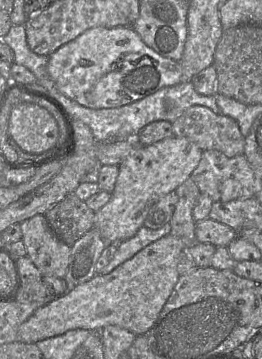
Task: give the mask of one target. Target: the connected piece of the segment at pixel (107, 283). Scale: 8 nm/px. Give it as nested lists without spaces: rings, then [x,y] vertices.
[[[171,234],[147,245],[108,274],[96,274],[89,281],[82,283],[65,294],[56,297],[44,306],[38,308],[17,332],[17,341],[23,343],[37,343],[40,340],[62,335],[69,330],[86,329],[100,332],[108,325],[115,325],[126,329],[136,336],[146,334],[156,323],[159,314],[170,297],[178,279],[177,264],[180,254],[187,248],[188,240]]]

